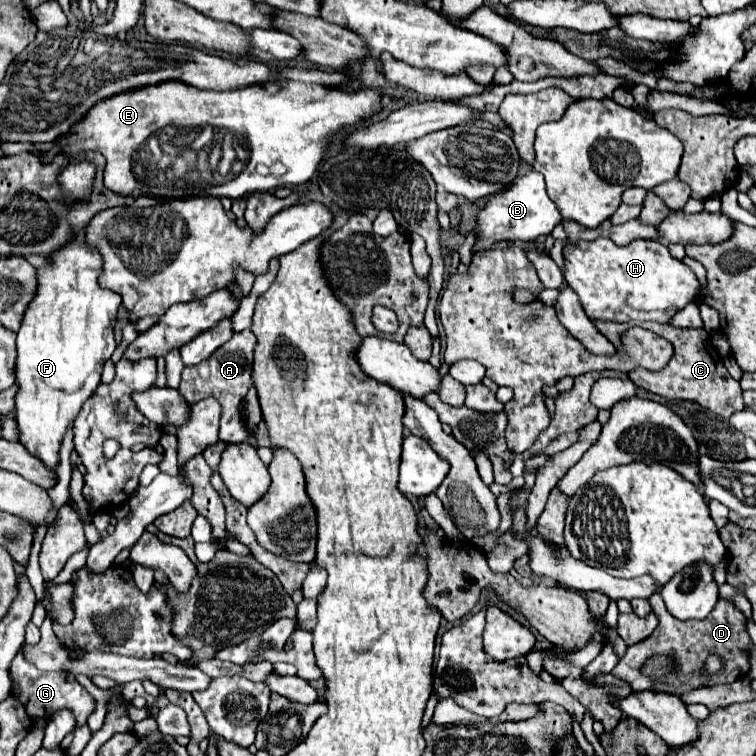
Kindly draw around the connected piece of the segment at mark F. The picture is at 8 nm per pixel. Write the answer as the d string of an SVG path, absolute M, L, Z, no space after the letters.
M79 238L51 254L51 260L51 266L39 268L37 272L37 296L29 304L17 332L15 422L19 442L31 456L39 458L47 470L55 472L59 466L61 440L79 416L83 402L95 394L103 364L117 346L113 324L121 298L119 294L97 286L101 258L87 250Z

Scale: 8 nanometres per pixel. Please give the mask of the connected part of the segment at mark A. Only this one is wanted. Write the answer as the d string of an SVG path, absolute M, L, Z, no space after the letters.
M243 330L235 334L227 344L223 344L211 358L203 360L199 366L189 366L181 374L179 392L183 398L191 404L203 400L203 398L217 398L222 406L222 418L219 427L219 440L223 442L240 443L246 441L250 433L245 428L245 420L240 412L241 400L247 394L249 386L253 386L251 380L251 366L253 366L253 348L255 348L255 334L251 330Z

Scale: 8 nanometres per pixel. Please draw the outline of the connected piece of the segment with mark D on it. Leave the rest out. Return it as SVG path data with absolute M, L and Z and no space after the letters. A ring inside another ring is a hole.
M659 592L651 594L649 598L649 604L657 616L658 626L651 636L645 640L627 648L627 654L619 660L619 664L613 668L613 674L621 680L625 680L633 690L651 690L653 684L647 676L643 676L639 672L639 666L643 664L645 658L653 656L653 654L667 654L671 656L675 662L677 662L677 672L671 674L667 678L667 688L663 688L667 694L675 694L675 696L681 696L693 688L699 688L699 686L713 686L713 684L729 684L729 682L735 682L737 678L745 676L749 672L749 660L747 660L747 650L753 646L747 630L745 630L745 616L743 612L739 612L733 604L725 602L725 600L719 600L715 604L715 608L711 610L711 614L705 618L705 620L677 620L673 618ZM711 654L719 654L725 662L725 668L711 676L711 678L699 678L701 672L703 672L703 662L707 660L707 656Z

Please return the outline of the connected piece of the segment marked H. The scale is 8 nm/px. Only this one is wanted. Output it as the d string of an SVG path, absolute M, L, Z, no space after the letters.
M597 238L593 242L567 244L563 256L565 282L579 296L585 314L593 322L655 320L669 324L687 304L699 302L701 284L697 276L657 240L637 238L627 246L617 246L609 238Z

